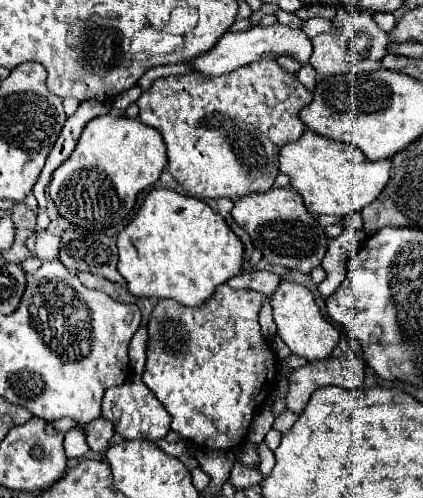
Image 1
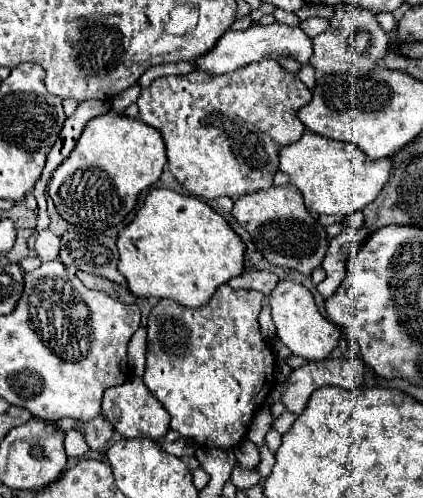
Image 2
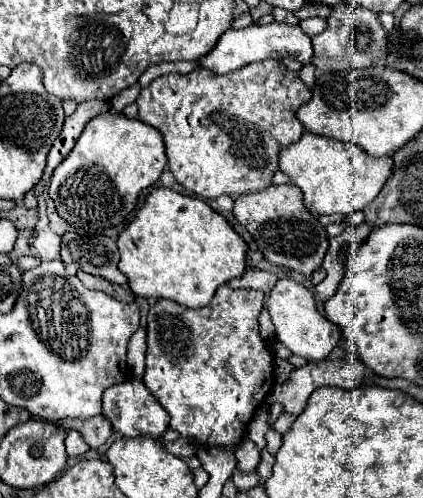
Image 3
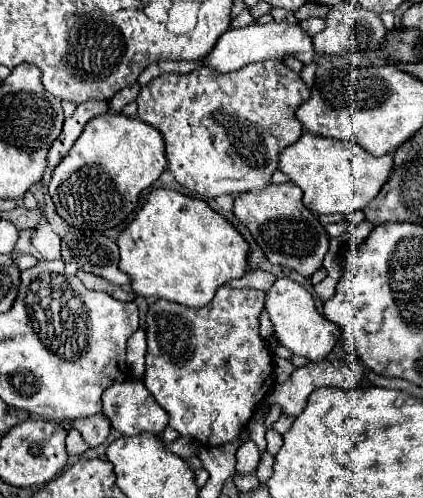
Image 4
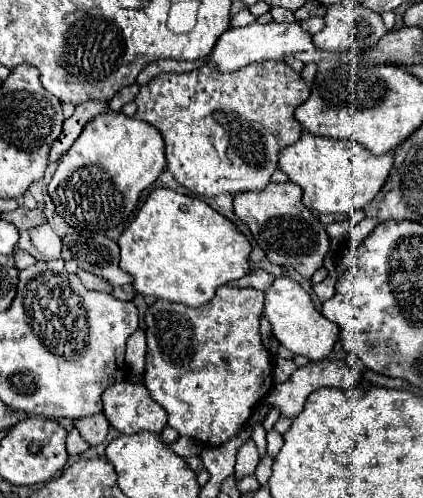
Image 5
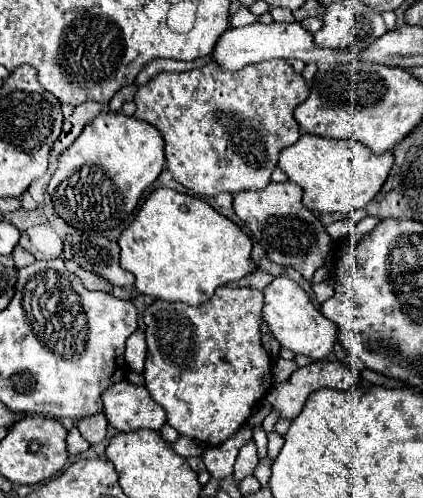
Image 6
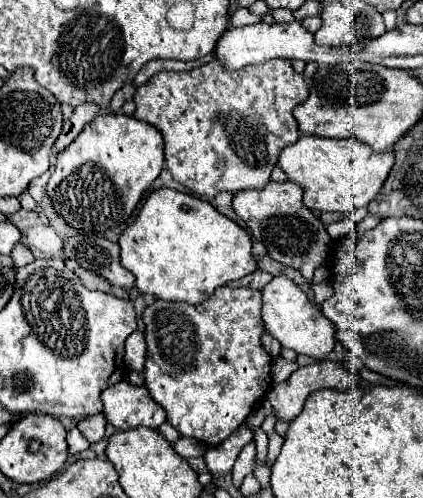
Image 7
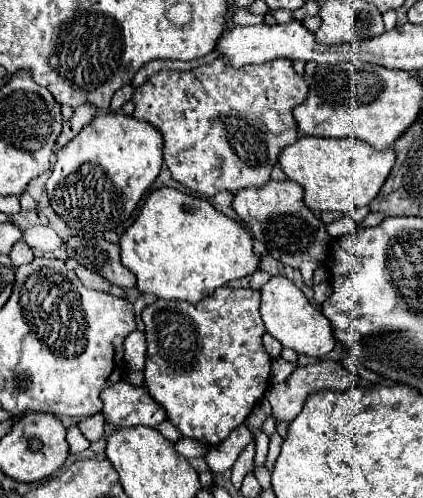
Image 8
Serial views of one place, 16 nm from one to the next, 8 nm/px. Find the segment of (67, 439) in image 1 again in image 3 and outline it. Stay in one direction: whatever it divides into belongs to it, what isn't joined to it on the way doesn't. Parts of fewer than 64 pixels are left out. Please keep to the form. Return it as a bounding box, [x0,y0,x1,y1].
[66,430,90,456]

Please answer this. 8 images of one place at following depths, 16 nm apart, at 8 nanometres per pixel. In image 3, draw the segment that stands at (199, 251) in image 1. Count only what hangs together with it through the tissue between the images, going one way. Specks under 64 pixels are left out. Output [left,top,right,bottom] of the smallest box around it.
[118,188,246,308]

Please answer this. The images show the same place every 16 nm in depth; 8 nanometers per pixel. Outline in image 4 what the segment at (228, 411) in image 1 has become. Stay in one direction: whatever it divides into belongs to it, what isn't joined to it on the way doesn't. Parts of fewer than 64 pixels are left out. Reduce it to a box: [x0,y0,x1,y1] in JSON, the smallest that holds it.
[144,286,274,446]

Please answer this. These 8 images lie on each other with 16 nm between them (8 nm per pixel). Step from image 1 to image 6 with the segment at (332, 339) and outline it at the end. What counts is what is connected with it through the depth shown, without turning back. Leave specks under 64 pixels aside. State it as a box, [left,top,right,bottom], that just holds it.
[262,276,338,360]

